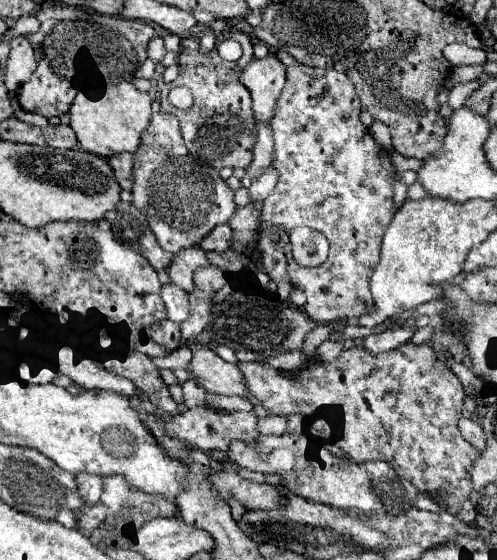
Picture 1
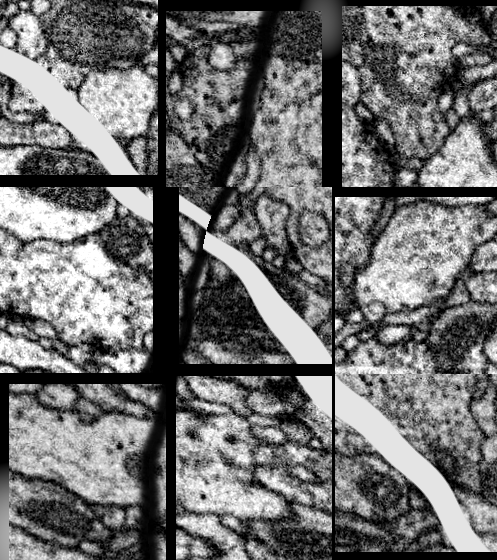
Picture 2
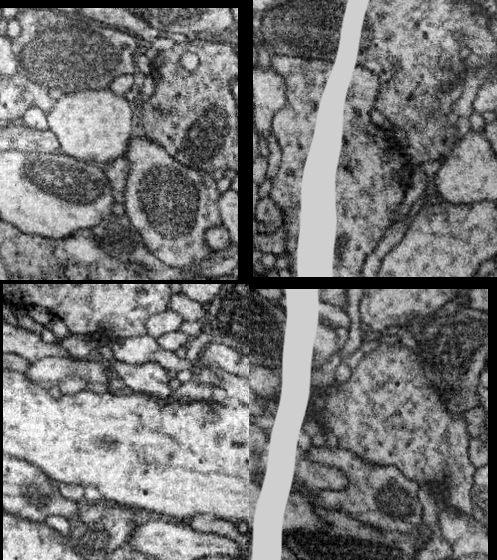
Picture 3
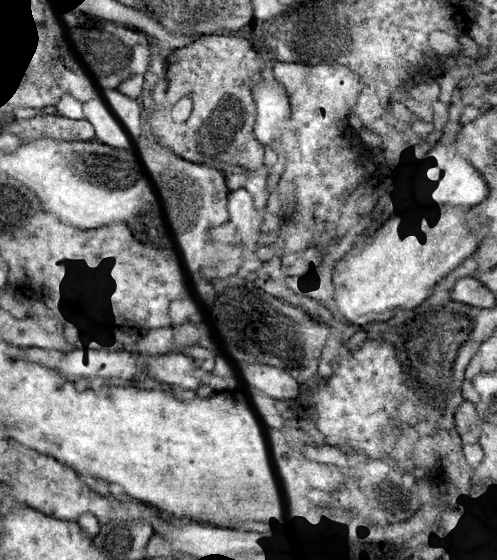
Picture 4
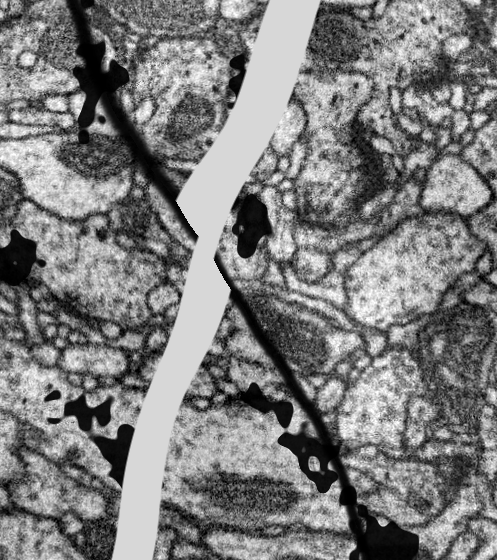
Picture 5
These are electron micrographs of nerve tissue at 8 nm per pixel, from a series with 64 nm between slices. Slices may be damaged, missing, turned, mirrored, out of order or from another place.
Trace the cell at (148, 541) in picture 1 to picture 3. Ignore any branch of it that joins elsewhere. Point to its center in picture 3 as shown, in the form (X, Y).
(171, 543)

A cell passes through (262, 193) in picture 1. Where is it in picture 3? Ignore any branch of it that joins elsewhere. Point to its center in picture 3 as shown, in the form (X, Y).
(274, 161)

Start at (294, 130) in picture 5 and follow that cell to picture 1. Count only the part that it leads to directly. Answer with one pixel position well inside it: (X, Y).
(266, 78)

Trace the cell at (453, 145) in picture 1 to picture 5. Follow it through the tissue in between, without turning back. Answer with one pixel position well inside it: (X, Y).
(451, 186)

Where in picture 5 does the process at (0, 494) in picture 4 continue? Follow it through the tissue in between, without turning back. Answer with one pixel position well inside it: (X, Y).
(0, 500)

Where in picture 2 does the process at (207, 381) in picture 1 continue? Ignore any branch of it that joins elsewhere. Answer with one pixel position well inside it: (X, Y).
(219, 392)

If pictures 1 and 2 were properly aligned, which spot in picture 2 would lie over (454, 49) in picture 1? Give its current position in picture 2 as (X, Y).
(463, 44)

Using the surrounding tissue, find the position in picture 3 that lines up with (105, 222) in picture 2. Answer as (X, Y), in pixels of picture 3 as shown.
(95, 217)

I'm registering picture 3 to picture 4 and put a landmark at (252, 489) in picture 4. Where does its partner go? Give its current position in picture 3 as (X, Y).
(226, 495)

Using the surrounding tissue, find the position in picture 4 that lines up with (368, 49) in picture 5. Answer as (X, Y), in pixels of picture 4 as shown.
(352, 42)

